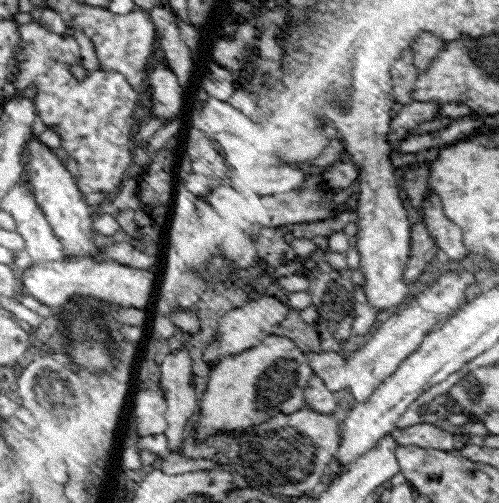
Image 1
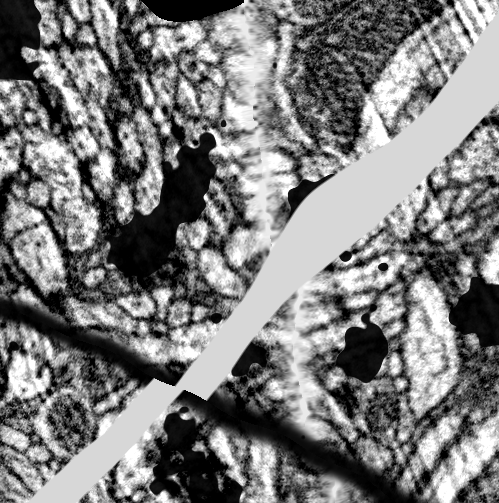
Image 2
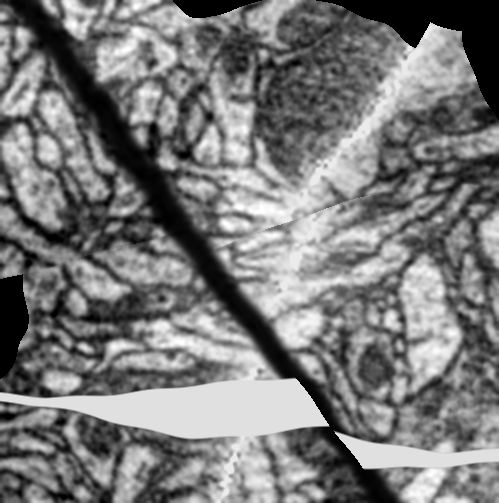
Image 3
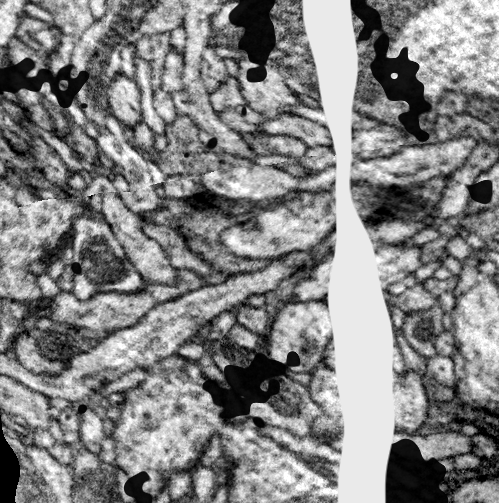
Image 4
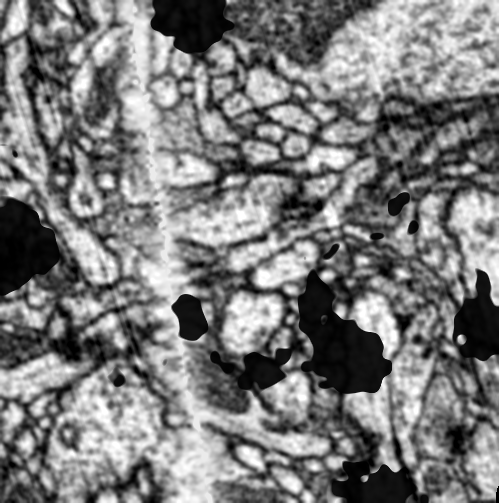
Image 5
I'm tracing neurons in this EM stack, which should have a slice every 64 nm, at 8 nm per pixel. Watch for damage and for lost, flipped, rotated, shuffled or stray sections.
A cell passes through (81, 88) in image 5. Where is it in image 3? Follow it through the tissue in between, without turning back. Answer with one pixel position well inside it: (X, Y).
(122, 60)

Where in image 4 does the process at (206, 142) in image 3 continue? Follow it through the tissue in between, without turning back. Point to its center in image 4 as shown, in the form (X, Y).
(228, 95)

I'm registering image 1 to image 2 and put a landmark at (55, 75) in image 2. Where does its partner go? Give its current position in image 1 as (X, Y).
(91, 28)

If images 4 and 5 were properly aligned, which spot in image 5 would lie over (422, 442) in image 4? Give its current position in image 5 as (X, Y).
(303, 441)

